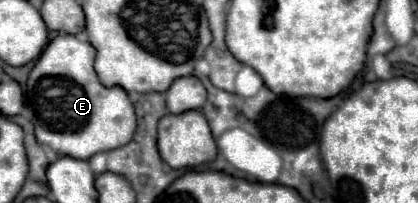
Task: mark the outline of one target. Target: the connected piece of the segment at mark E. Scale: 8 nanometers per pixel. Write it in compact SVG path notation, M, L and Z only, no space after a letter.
M56 36L36 66L32 68L26 84L26 104L34 112L34 132L40 144L48 144L54 152L66 154L78 160L88 160L96 152L106 152L128 144L136 132L134 106L122 88L106 88L100 84L94 72L94 48L88 42L80 42L76 36Z

